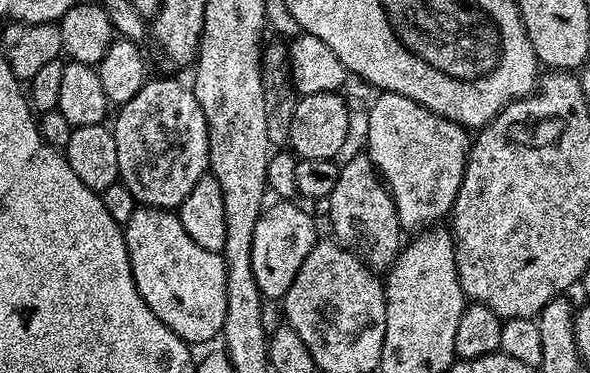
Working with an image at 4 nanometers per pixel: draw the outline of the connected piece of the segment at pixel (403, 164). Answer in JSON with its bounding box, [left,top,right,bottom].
[365,94,468,202]

